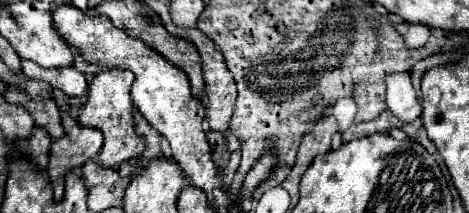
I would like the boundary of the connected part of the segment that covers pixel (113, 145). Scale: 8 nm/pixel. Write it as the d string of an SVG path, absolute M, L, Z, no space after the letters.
M123 69L113 71L101 71L93 77L89 91L87 91L87 103L81 107L79 123L85 127L95 127L103 133L105 141L99 153L99 165L101 167L119 167L125 161L139 159L139 155L145 151L145 139L137 135L135 119L133 119L133 103L131 103L131 85L133 75Z

